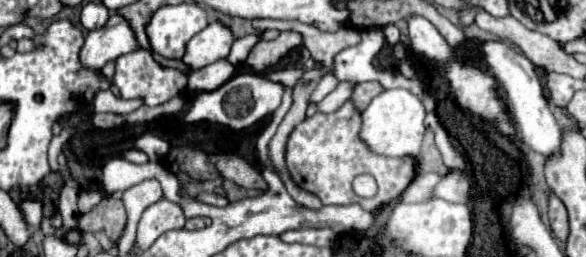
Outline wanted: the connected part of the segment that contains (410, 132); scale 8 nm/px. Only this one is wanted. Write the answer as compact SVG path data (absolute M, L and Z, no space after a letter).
M394 88L380 92L370 106L362 112L362 130L360 138L368 144L368 148L382 156L414 156L420 154L422 138L424 138L424 118L426 110L422 100L412 94L408 88Z

